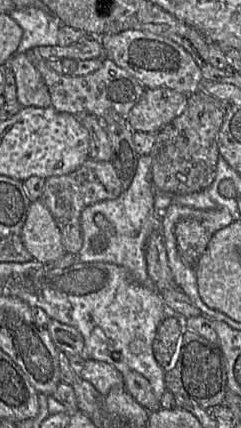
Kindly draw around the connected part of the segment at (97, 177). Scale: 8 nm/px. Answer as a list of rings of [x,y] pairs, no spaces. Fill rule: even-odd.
[[[89,158],[82,166],[68,175],[46,179],[40,200],[54,217],[67,253],[77,255],[83,246],[80,221],[83,209],[97,202],[115,200],[123,191],[121,181],[111,160],[95,161]]]

